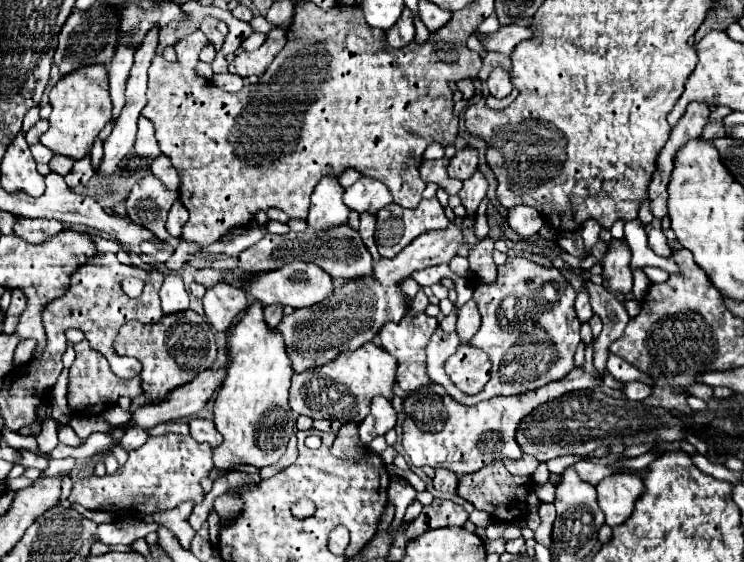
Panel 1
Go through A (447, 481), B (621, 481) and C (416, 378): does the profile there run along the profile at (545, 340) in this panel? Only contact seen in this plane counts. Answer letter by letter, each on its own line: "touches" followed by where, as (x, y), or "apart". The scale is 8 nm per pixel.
A: apart
B: apart
C: touches (426, 355)

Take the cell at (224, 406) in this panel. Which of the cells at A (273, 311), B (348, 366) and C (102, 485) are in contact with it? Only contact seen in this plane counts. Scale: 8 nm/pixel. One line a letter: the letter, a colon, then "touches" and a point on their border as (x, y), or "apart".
A: touches (265, 320)
B: touches (288, 396)
C: touches (212, 457)

